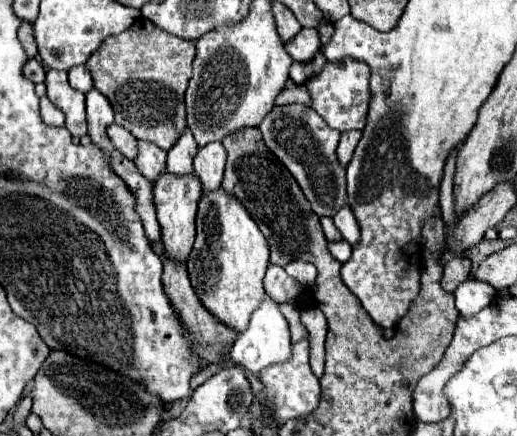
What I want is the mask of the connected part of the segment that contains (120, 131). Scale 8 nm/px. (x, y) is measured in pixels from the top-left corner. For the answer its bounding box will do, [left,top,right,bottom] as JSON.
[107,125,137,159]

